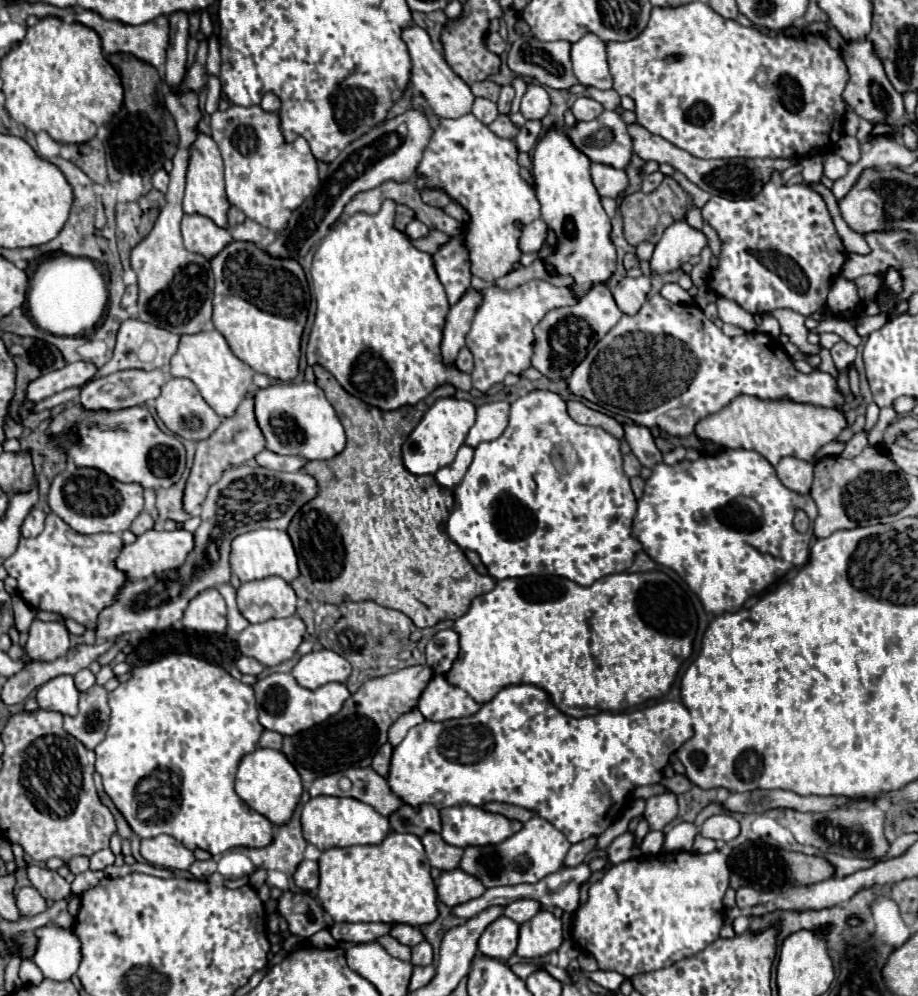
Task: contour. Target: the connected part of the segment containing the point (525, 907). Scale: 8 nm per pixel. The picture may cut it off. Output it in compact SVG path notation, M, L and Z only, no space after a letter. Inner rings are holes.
M516 900L514 904L508 904L504 908L504 916L522 924L522 922L530 920L538 910L540 910L540 904L536 900Z

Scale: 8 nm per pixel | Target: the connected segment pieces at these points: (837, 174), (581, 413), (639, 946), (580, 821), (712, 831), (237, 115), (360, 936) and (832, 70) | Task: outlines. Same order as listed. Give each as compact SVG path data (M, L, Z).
M830 154L830 156L826 158L826 162L824 162L824 176L828 176L830 180L838 180L838 178L846 176L848 166L850 166L850 164L848 164L842 156Z
M568 400L566 402L568 406L568 414L572 420L576 420L578 424L588 424L588 426L598 426L598 428L604 428L606 432L610 432L612 436L616 436L618 440L624 438L624 430L622 430L622 424L618 424L614 418L602 414L602 412L596 412L588 406L584 406L582 402L576 402L576 400Z
M720 850L710 854L672 852L656 856L638 856L622 864L614 864L600 880L590 886L588 902L578 908L574 922L574 942L592 954L600 970L614 970L626 978L640 972L652 972L672 966L678 960L698 954L720 936L724 914L724 892L728 888L730 870Z
M516 684L502 688L474 716L444 722L424 720L410 728L392 752L386 780L394 796L410 806L482 806L488 802L506 802L536 810L538 816L552 822L576 844L590 836L600 836L606 826L612 826L628 808L632 788L660 782L660 770L668 764L668 756L692 734L690 714L676 700L656 702L634 712L600 712L596 716L570 718L552 706L544 690L530 684Z
M718 814L718 816L710 816L702 828L700 834L712 840L732 840L740 834L740 824L730 816L730 814Z
M232 104L224 112L212 114L212 138L224 158L224 184L228 202L240 208L250 220L270 232L282 232L292 212L320 184L318 162L304 138L286 144L280 132L278 114L268 114L260 106Z
M366 922L366 924L332 924L330 932L336 940L348 940L354 944L360 942L372 942L378 936L384 936L390 932L394 924L378 924L378 922Z
M690 2L678 8L652 8L650 20L642 30L642 36L626 42L610 42L606 44L606 60L614 80L614 90L618 94L626 94L636 102L636 122L672 142L674 146L690 152L696 158L800 158L816 152L828 152L834 148L838 138L842 136L842 118L846 114L846 102L842 100L844 86L848 82L848 70L838 50L830 48L824 36L764 36L754 28L746 28L736 20L726 20L718 16L708 4L704 2Z

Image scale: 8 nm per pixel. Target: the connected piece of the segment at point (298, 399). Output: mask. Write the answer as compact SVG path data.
M310 382L272 384L254 396L254 416L266 438L266 448L276 454L302 456L304 460L328 460L346 446L344 428L324 392Z

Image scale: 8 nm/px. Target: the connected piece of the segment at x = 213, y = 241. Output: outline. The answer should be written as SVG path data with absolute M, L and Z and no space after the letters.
M184 214L182 218L182 236L184 236L184 246L190 252L202 254L206 258L216 256L226 244L232 242L230 230L218 228L210 218L202 214Z

